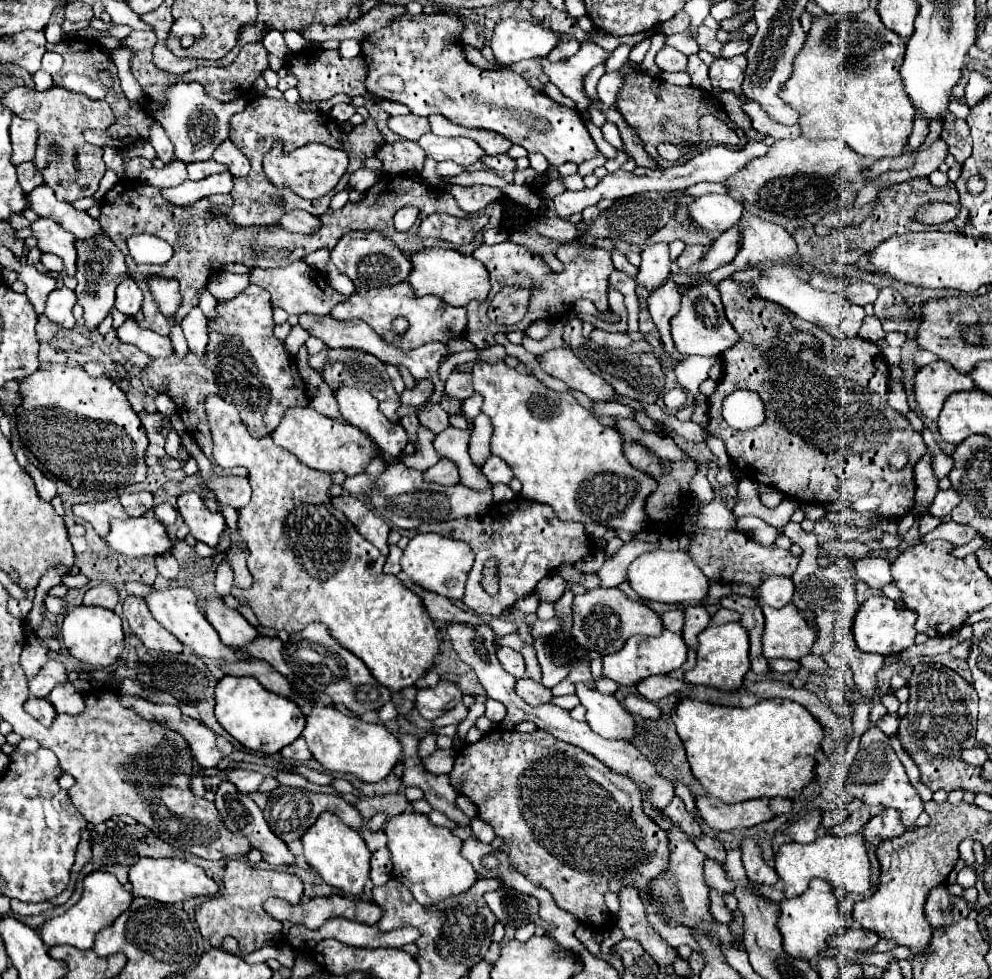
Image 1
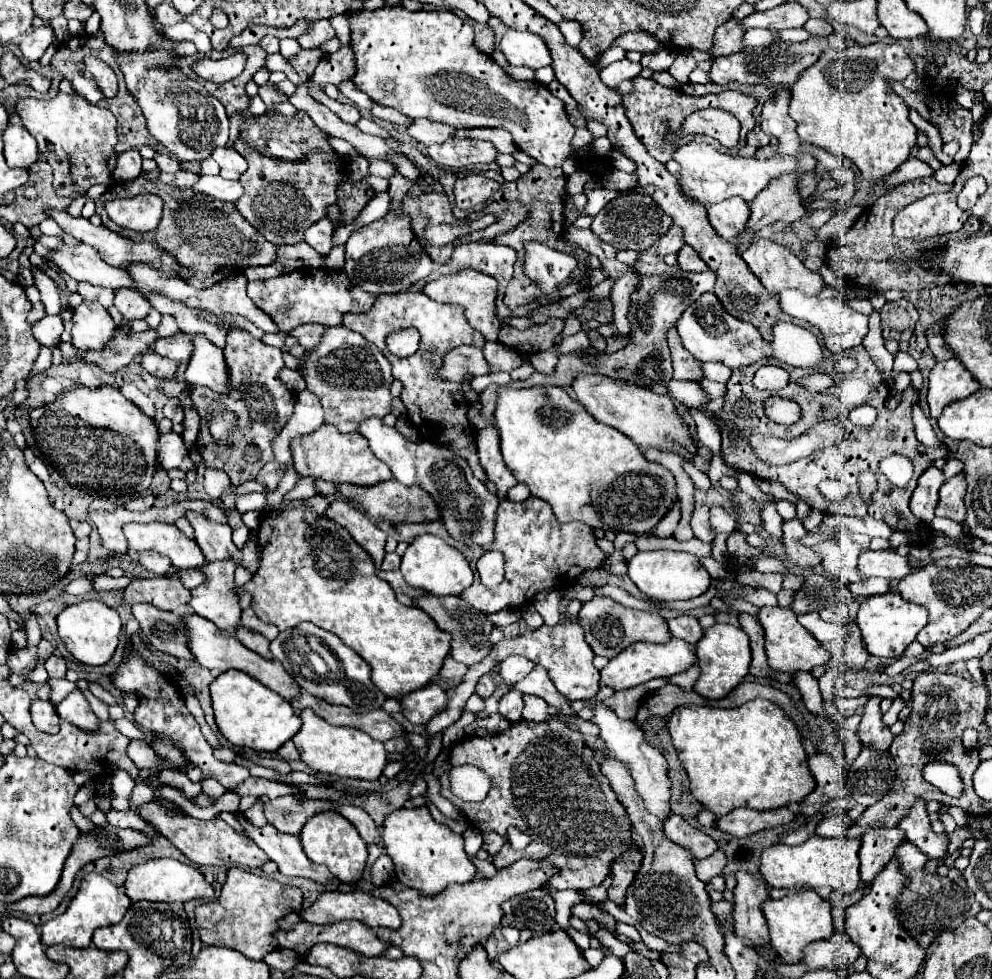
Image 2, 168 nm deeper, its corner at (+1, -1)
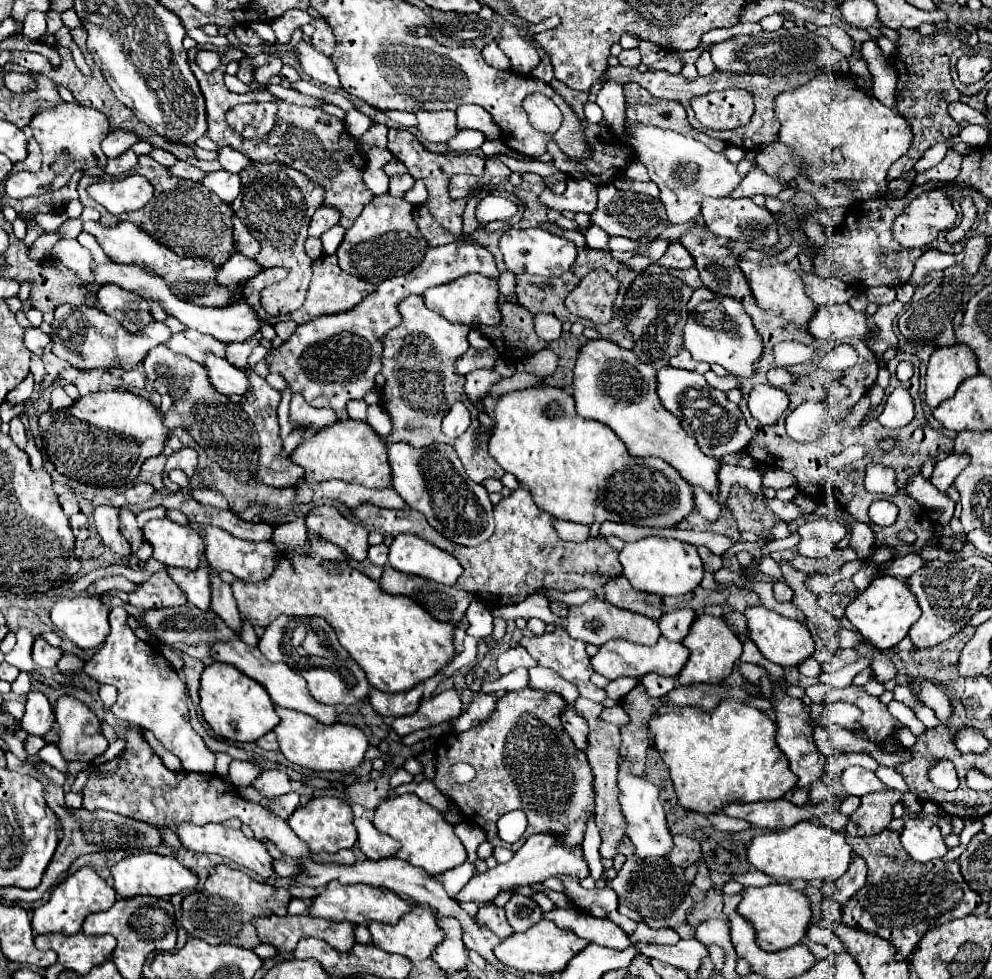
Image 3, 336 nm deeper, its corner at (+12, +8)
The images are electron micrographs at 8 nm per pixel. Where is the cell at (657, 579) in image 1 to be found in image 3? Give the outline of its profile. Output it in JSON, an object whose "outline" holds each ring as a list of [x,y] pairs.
{"outline":[[[645,537],[635,543],[625,543],[623,551],[619,553],[619,561],[623,565],[623,575],[635,589],[655,595],[685,595],[703,579],[703,561],[697,553],[697,547],[677,539]]]}

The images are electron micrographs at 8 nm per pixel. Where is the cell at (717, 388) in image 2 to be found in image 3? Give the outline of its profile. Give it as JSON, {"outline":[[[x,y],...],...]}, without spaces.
{"outline":[[[707,371],[707,373],[705,373],[705,379],[707,379],[707,383],[711,383],[711,387],[715,387],[715,389],[721,389],[721,391],[737,389],[737,387],[741,385],[741,383],[739,383],[735,377],[731,377],[731,375],[719,377],[719,375],[715,375],[713,371]]]}

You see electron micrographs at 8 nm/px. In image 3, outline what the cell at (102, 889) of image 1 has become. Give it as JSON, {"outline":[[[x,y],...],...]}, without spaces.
{"outline":[[[83,867],[77,873],[73,873],[71,877],[67,877],[65,881],[61,881],[55,891],[51,893],[51,899],[37,907],[33,911],[33,931],[39,933],[65,933],[65,935],[75,935],[81,931],[81,923],[85,921],[87,915],[97,913],[97,911],[107,911],[113,907],[113,903],[117,901],[117,893],[111,885],[107,885],[107,881],[103,881],[93,869]]]}

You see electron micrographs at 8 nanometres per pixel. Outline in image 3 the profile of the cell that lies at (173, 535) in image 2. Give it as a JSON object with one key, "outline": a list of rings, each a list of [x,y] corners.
{"outline":[[[167,517],[147,521],[143,537],[153,545],[153,557],[169,567],[195,569],[205,553],[205,543],[197,529],[179,525]]]}

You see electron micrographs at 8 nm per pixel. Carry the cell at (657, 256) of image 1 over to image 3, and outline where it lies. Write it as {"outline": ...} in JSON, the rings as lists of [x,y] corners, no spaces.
{"outline":[[[635,123],[631,131],[627,131],[625,139],[637,147],[639,161],[647,167],[651,181],[659,185],[659,199],[665,205],[669,225],[695,219],[699,215],[703,197],[725,197],[741,183],[737,167],[725,157],[725,153],[715,153],[693,137]]]}

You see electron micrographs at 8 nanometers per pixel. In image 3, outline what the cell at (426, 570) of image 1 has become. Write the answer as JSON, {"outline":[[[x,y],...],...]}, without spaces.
{"outline":[[[403,533],[393,539],[389,547],[389,565],[401,573],[443,585],[455,585],[457,577],[463,573],[463,567],[453,555],[411,533]]]}

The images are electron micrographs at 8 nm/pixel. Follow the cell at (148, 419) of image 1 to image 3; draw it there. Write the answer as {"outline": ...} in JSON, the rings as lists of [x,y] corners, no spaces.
{"outline":[[[181,447],[173,455],[169,455],[165,463],[165,471],[177,469],[177,467],[183,469],[187,475],[193,475],[197,471],[197,451],[191,447]]]}

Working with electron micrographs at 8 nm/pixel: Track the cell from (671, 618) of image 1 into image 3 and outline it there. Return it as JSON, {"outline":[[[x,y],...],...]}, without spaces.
{"outline":[[[675,609],[675,611],[663,613],[663,617],[659,619],[661,635],[667,637],[669,641],[683,641],[691,629],[693,619],[695,619],[693,609]]]}

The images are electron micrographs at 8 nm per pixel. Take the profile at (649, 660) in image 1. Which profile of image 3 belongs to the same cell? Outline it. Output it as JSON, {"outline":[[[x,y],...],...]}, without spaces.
{"outline":[[[615,639],[605,643],[599,653],[595,657],[591,657],[591,665],[595,669],[595,673],[607,677],[609,681],[617,679],[617,677],[643,677],[645,673],[661,673],[661,675],[679,675],[679,671],[683,669],[683,665],[689,659],[689,649],[683,643],[675,643],[669,639],[659,639],[655,645],[647,647],[647,645],[639,645],[639,643],[631,643],[625,639]]]}

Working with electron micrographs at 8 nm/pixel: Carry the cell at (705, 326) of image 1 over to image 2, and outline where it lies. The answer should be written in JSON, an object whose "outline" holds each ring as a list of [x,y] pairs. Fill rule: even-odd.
{"outline":[[[712,292],[700,296],[696,304],[692,304],[682,314],[682,318],[678,320],[678,336],[684,348],[700,362],[720,362],[730,370],[750,366],[772,354],[772,346],[764,342],[760,332],[752,324],[730,316]],[[732,326],[738,326],[738,328],[732,328]]]}

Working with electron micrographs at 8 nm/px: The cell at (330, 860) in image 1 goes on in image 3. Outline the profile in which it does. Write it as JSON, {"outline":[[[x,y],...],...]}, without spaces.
{"outline":[[[317,797],[311,799],[307,805],[301,805],[291,817],[289,817],[289,827],[293,833],[307,843],[311,853],[337,853],[339,849],[351,849],[357,843],[357,831],[353,827],[353,811],[351,807],[337,799],[337,797]]]}

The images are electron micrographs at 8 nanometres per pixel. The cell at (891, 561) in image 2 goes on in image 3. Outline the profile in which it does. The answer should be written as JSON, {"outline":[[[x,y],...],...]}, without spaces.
{"outline":[[[909,553],[905,557],[891,559],[889,565],[883,567],[883,573],[891,575],[891,577],[897,577],[897,579],[907,579],[909,575],[913,575],[923,565],[925,565],[925,559],[921,559],[917,553]]]}

